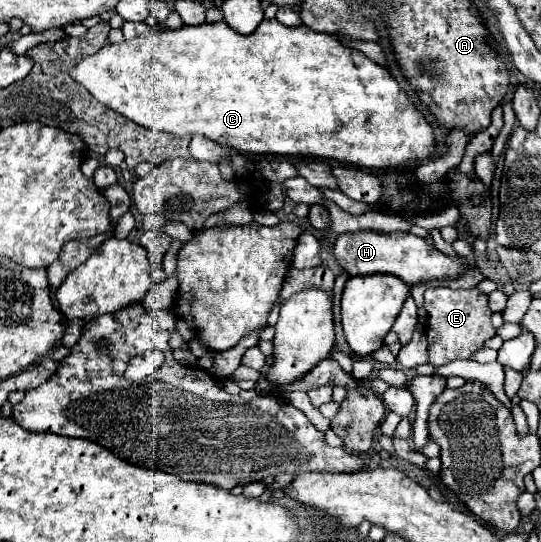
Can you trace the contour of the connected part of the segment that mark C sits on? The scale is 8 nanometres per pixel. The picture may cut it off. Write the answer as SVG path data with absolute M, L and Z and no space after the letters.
M265 19L251 35L235 33L225 21L219 23L201 23L201 25L183 25L181 29L163 29L161 33L147 31L145 35L139 35L135 39L125 39L123 43L105 45L97 53L85 57L81 63L77 63L71 69L71 77L83 85L99 103L107 105L115 113L121 113L129 121L135 121L137 125L149 127L153 131L165 131L173 137L205 137L221 147L235 149L243 155L309 155L309 157L321 157L321 159L333 159L339 163L355 165L355 167L367 167L367 169L401 169L407 167L407 163L423 163L431 159L437 151L437 143L433 141L433 127L423 119L423 115L413 107L405 91L399 87L399 83L389 75L389 71L375 61L367 59L361 51L349 49L341 45L337 39L329 37L327 33L311 31L305 25L299 27L285 27L277 19Z

